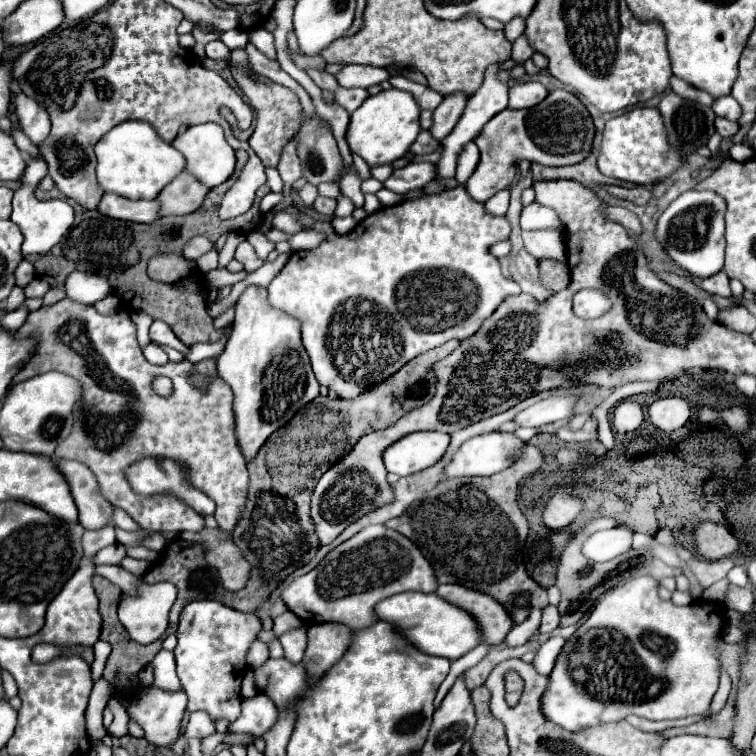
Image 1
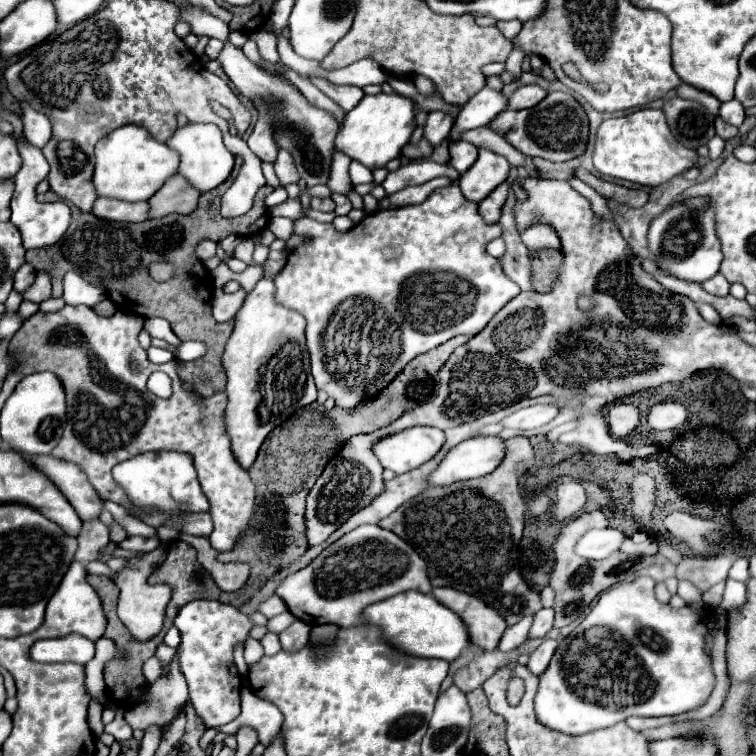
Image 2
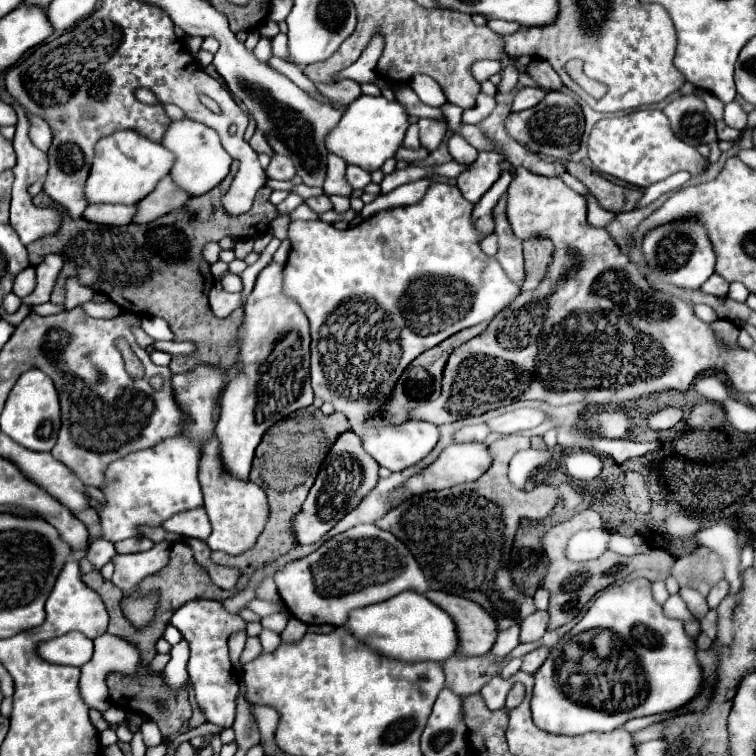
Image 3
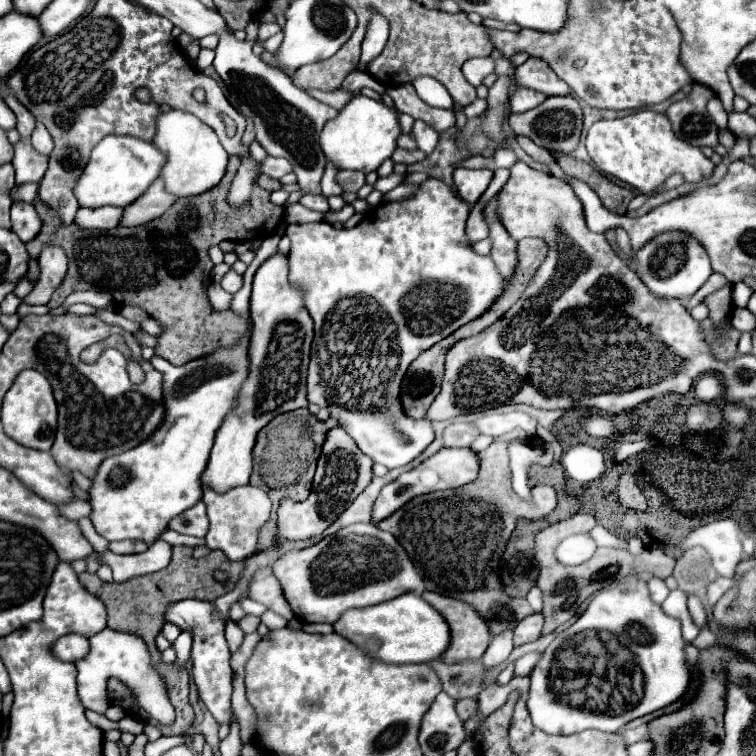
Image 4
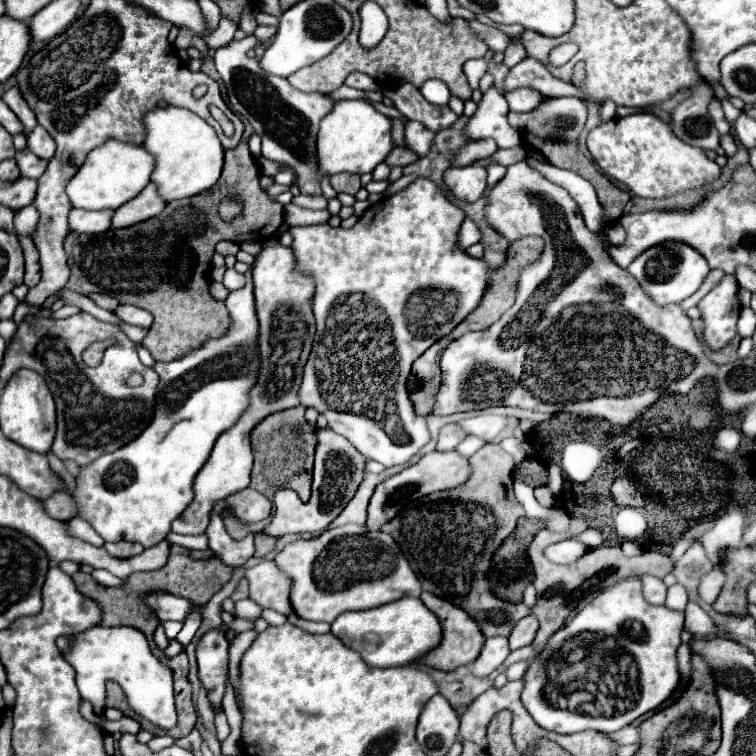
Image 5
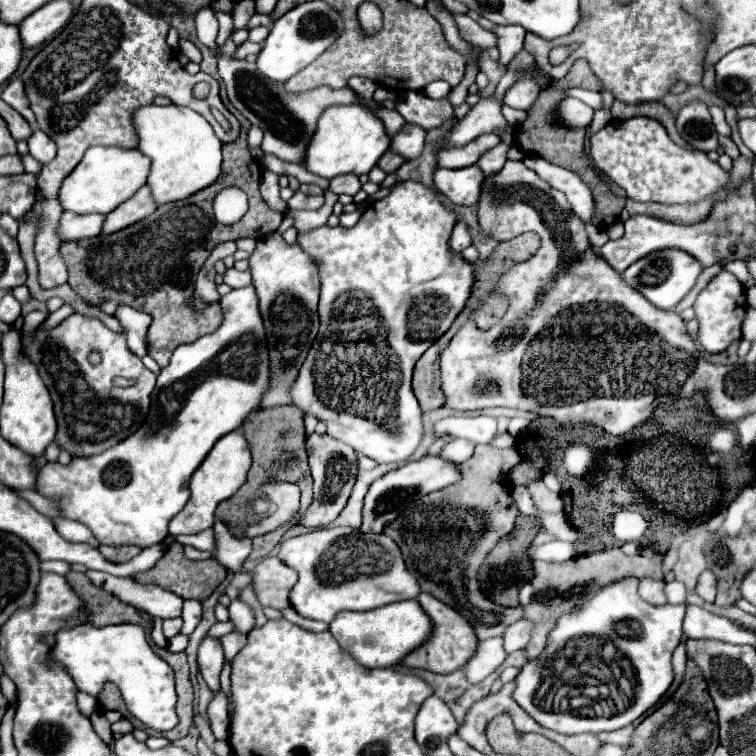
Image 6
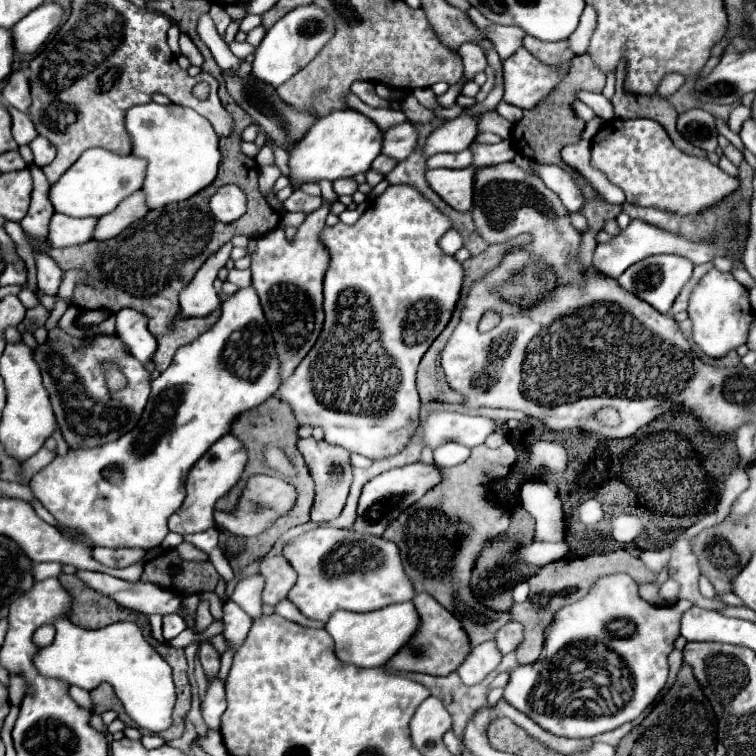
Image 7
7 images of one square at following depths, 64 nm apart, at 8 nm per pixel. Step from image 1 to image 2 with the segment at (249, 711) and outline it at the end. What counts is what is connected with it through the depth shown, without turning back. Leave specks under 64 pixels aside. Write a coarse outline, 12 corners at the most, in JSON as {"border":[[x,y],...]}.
{"border":[[242,688],[242,714],[220,732],[254,728],[268,746],[282,728],[282,712]]}

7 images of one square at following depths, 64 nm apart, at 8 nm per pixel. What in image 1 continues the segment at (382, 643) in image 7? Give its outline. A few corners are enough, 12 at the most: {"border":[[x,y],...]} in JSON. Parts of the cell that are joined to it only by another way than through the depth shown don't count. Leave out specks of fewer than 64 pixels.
{"border":[[436,594],[376,606],[424,654],[458,660],[484,642],[478,620]]}

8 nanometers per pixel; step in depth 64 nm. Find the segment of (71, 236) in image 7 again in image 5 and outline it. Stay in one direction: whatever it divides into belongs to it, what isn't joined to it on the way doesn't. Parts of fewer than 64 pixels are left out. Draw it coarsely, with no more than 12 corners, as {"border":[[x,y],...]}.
{"border":[[74,208],[70,230],[106,232],[114,210],[90,212]]}

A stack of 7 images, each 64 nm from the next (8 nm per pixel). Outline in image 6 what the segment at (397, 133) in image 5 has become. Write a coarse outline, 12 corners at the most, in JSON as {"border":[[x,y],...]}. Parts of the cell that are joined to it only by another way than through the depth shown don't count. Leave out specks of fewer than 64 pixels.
{"border":[[396,109],[370,111],[382,120],[389,136],[398,133],[406,121]]}

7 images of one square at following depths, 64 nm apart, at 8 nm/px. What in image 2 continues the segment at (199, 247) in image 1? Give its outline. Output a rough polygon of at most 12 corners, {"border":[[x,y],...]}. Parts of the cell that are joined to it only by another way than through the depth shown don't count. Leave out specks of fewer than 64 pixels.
{"border":[[200,240],[196,256],[208,260],[216,254],[216,242]]}

